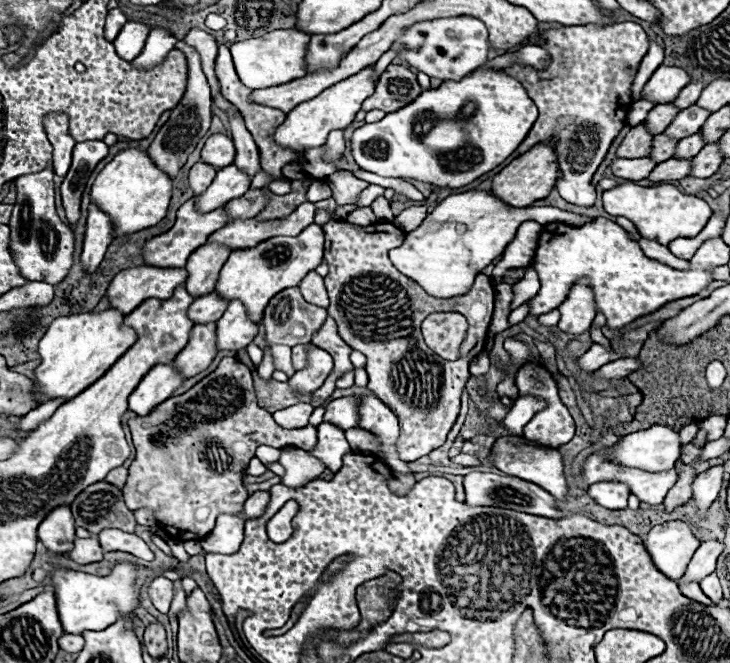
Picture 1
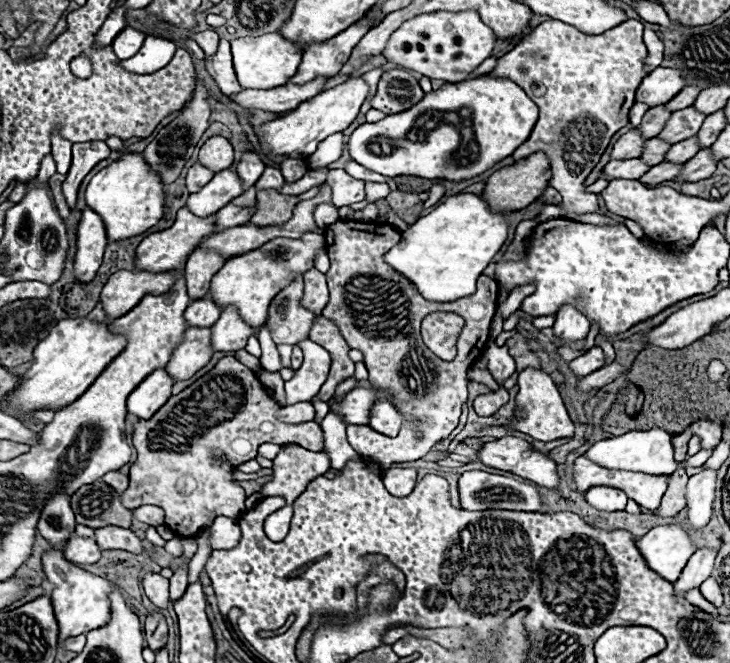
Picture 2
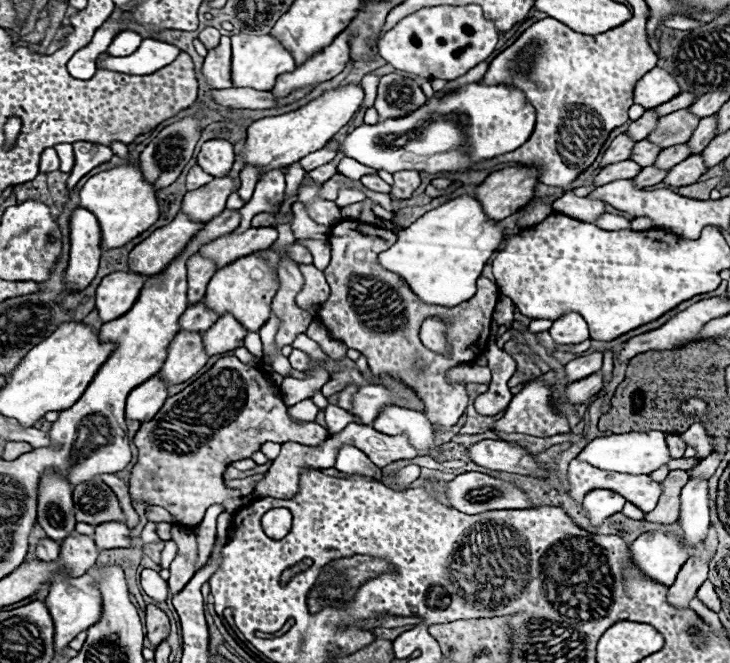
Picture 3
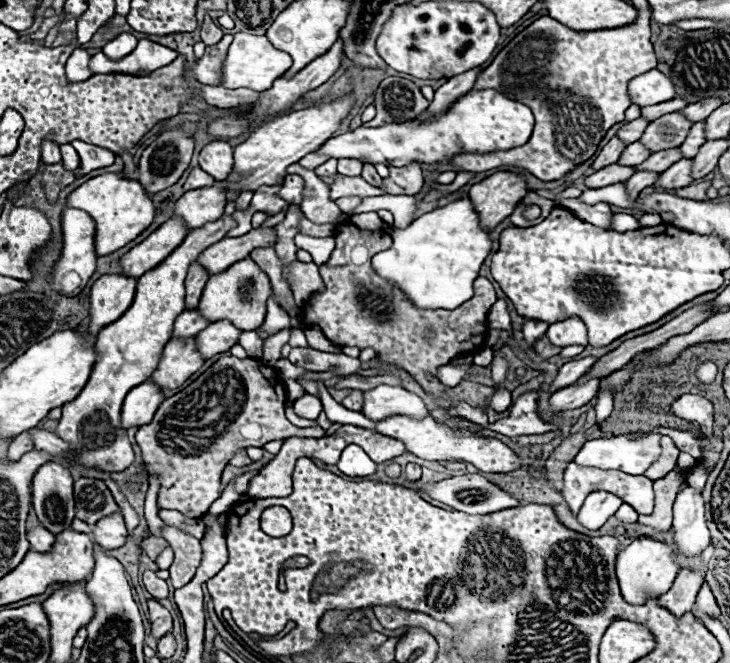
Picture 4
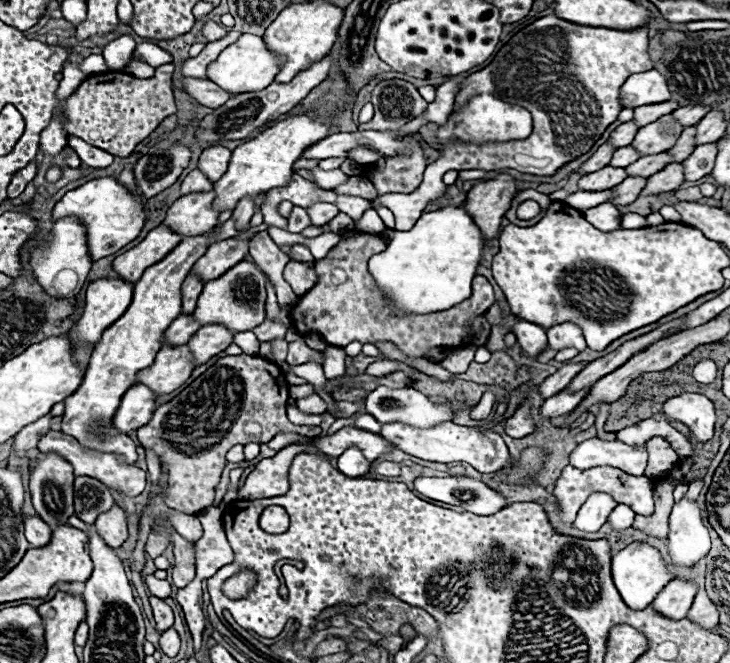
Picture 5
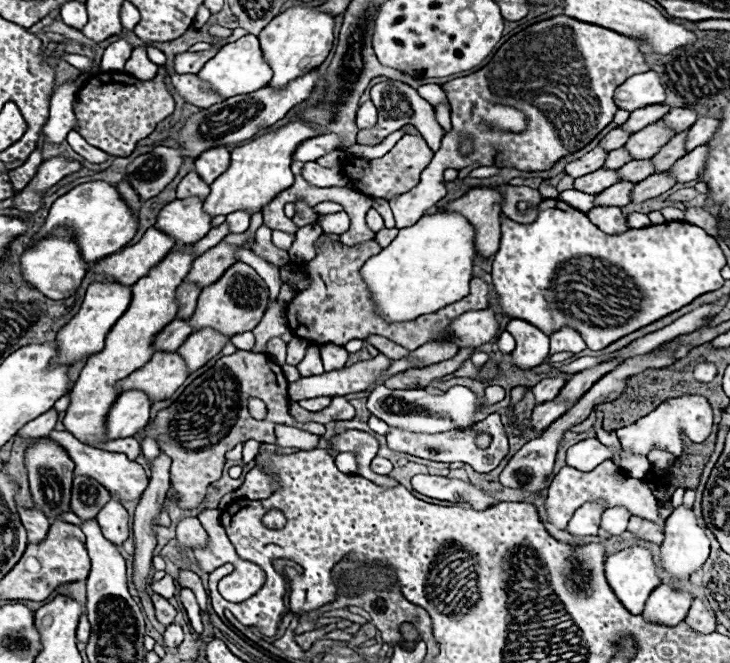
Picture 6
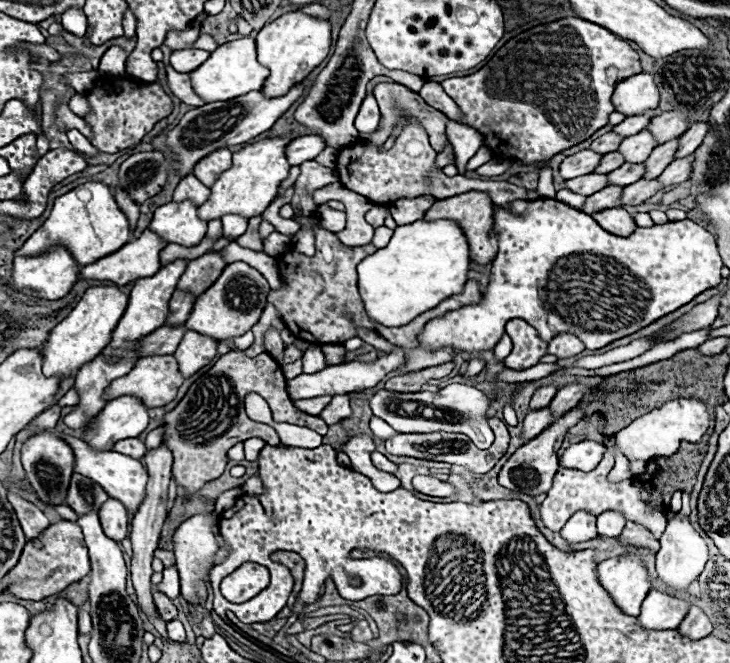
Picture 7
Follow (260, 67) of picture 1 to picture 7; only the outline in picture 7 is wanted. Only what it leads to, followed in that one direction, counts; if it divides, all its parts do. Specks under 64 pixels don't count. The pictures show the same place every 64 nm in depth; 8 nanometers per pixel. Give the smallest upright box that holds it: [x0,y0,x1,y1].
[190,36,268,104]

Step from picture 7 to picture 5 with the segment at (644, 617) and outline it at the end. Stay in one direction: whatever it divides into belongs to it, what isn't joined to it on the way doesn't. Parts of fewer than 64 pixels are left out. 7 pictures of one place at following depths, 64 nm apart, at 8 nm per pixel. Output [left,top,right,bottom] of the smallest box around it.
[652,580,696,620]

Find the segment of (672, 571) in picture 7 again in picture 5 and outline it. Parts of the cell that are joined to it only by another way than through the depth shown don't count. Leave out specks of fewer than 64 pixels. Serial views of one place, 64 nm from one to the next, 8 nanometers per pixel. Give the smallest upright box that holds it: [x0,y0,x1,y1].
[668,498,710,568]

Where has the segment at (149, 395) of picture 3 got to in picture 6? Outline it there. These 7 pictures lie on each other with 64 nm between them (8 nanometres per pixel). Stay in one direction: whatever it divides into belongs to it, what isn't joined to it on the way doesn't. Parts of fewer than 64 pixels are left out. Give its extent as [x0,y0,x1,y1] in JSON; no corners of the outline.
[106,390,150,440]

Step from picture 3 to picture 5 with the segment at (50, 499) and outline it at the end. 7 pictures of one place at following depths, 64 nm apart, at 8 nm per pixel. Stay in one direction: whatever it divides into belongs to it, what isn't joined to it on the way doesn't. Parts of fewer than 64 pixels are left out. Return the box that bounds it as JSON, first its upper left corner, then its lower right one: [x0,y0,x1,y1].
[30,452,74,528]

